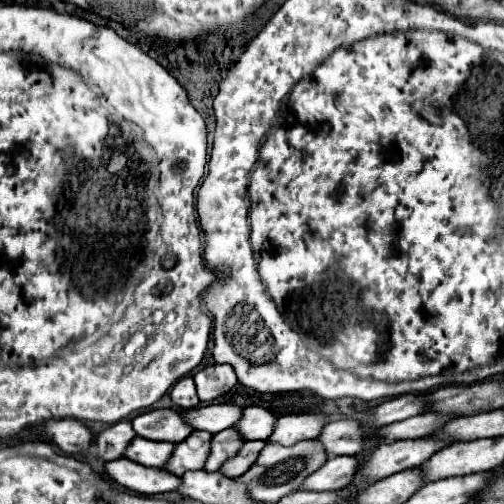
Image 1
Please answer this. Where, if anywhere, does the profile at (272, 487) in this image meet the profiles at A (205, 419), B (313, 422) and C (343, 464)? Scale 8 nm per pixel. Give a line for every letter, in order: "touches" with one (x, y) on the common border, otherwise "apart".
A: apart
B: touches (292, 444)
C: touches (311, 473)

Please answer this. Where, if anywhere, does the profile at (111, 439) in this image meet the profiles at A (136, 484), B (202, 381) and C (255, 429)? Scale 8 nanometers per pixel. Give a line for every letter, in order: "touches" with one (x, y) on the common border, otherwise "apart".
A: touches (113, 460)
B: apart
C: apart

